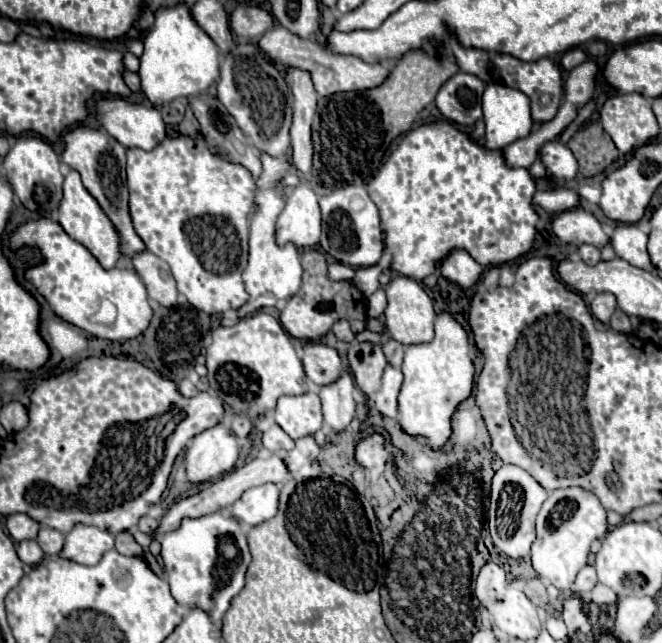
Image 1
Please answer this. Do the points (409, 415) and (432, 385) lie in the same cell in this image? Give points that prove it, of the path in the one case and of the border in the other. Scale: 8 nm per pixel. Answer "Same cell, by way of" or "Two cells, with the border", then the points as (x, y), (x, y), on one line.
Same cell, by way of (420, 399)

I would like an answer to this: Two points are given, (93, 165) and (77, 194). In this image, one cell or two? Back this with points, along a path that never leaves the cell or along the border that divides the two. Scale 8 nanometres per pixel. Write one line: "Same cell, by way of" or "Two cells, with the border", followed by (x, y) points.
Two cells, with the border (66, 170), (76, 170), (80, 174), (84, 188), (96, 199), (104, 214), (108, 215), (108, 220)

